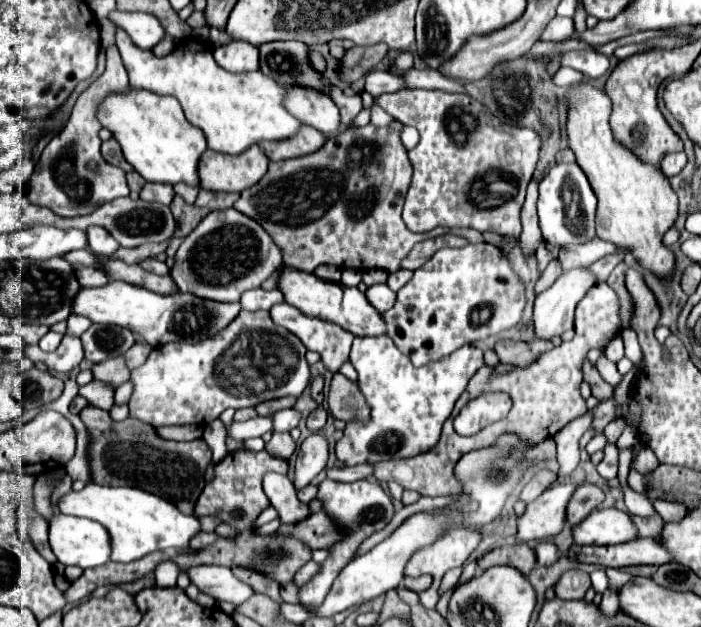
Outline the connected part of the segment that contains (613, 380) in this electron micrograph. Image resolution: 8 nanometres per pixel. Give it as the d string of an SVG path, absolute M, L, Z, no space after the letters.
M600 357L600 359L596 361L596 369L602 373L602 379L604 379L608 385L612 385L612 387L618 387L618 383L622 381L622 375L618 373L616 365L614 365L612 361L608 361L606 357Z

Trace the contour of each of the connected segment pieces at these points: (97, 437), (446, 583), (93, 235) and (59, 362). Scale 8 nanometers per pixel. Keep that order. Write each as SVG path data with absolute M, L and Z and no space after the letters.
M92 405L84 407L82 421L90 435L88 459L92 481L100 485L138 487L170 501L182 513L194 513L194 503L204 489L204 471L212 459L212 451L204 439L190 443L160 439L152 425L144 425L132 417L112 421L108 411Z
M458 567L454 568L452 570L449 570L445 573L445 575L442 578L440 589L439 589L439 595L440 597L443 596L443 594L449 590L451 585L455 585L462 574L463 568Z
M88 227L86 231L88 231L88 249L94 255L110 257L118 249L116 239L104 227Z
M64 335L60 347L54 353L44 353L38 347L28 345L26 357L30 357L34 363L44 363L52 371L66 373L66 371L72 371L74 367L80 365L80 361L84 359L84 353L82 353L82 343L78 337Z

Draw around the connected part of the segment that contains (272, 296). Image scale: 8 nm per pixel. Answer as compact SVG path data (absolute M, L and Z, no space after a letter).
M252 289L252 291L246 291L240 297L242 309L254 309L254 311L258 311L258 309L266 309L268 311L272 305L282 303L282 301L284 301L284 297L282 297L282 293L278 289L274 289L274 291Z

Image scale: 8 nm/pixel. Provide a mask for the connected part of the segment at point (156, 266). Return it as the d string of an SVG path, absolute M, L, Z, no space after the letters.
M148 257L148 259L140 261L140 265L142 265L144 269L148 269L150 273L156 273L156 275L168 275L168 273L170 273L168 267L166 267L166 263L160 261L160 259L154 259L154 257Z

